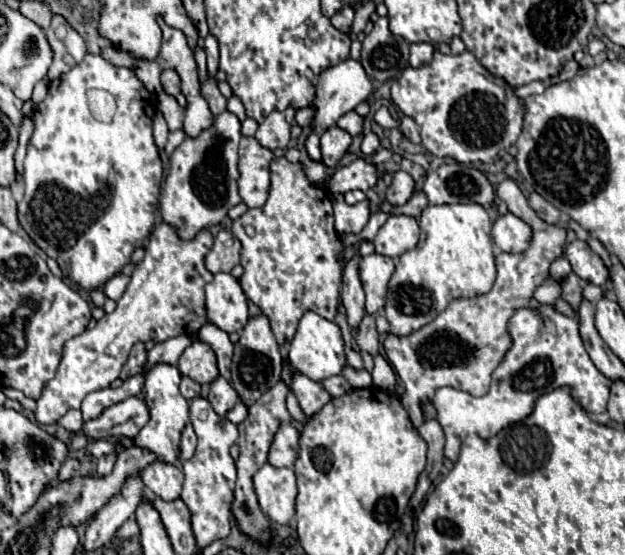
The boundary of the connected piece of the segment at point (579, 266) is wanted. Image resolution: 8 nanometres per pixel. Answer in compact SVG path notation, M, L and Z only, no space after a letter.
M574 240L568 244L566 248L566 258L572 264L572 272L594 284L594 286L604 286L604 282L608 280L608 268L604 266L604 262L590 250L590 246L584 240Z

